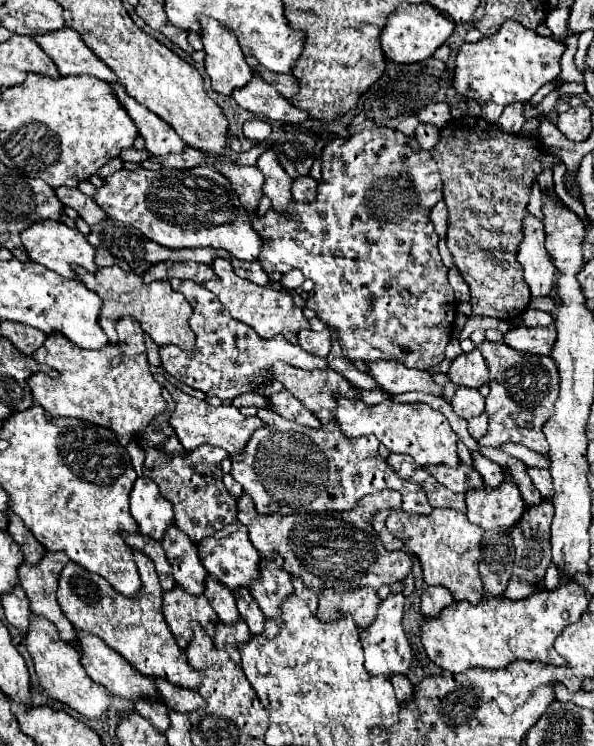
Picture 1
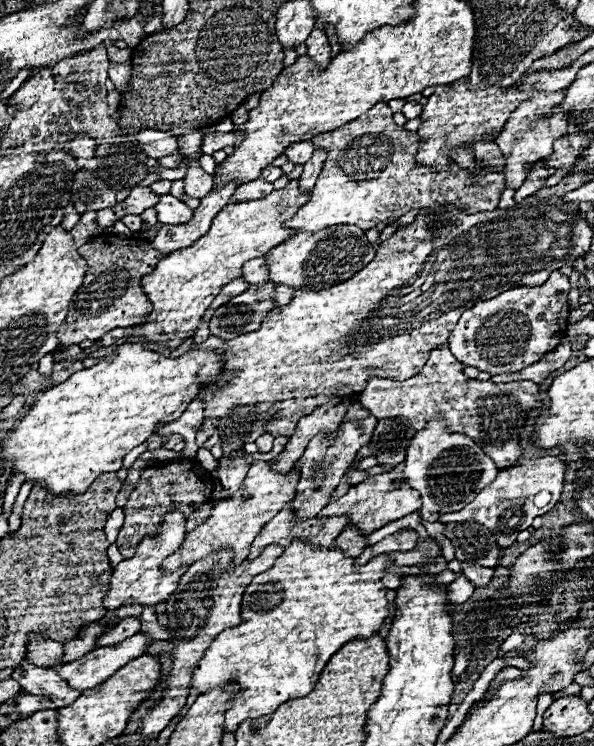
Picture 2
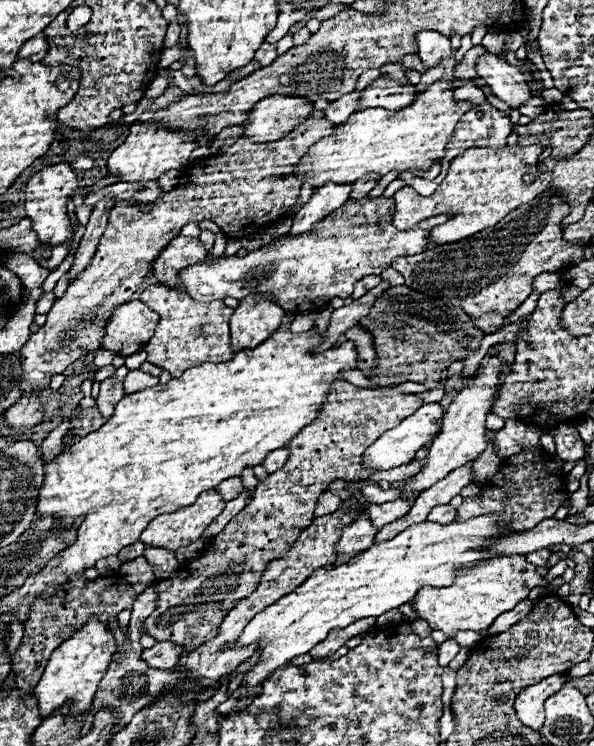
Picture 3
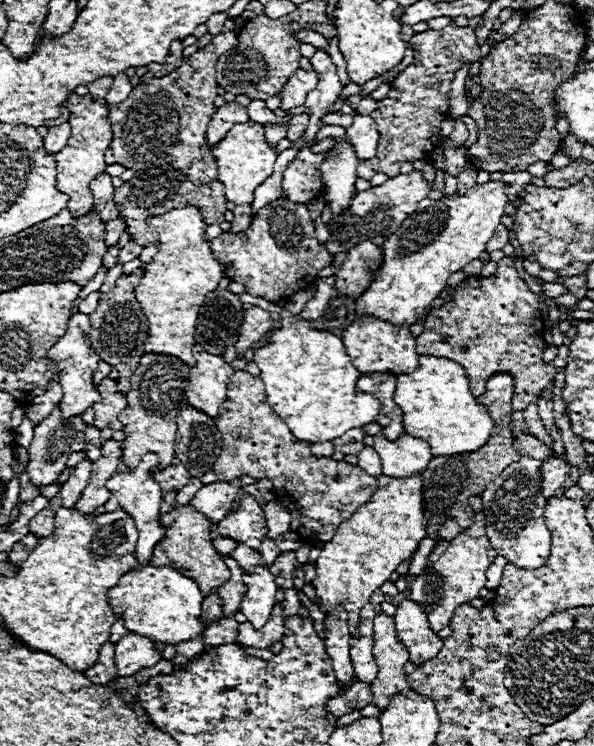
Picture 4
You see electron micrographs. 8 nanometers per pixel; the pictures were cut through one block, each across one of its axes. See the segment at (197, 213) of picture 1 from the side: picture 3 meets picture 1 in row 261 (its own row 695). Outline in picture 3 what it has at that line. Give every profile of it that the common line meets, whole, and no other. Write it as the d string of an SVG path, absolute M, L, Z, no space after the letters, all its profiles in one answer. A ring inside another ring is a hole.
M486 514L470 518L468 522L436 524L420 522L386 542L374 542L370 548L352 556L346 564L324 570L318 568L300 584L294 592L282 596L262 612L258 612L244 632L230 644L230 648L258 644L258 662L244 674L242 686L246 696L238 702L254 696L262 682L278 668L286 666L292 658L306 654L318 640L324 640L330 630L346 628L348 624L398 608L412 602L418 588L422 586L446 586L454 578L458 566L472 564L474 560L498 556L480 550L486 542L510 534L512 530L496 530L498 514Z

